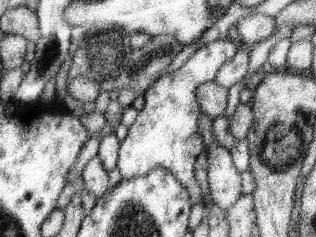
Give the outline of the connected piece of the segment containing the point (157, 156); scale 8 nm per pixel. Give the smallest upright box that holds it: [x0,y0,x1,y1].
[116,38,239,205]

